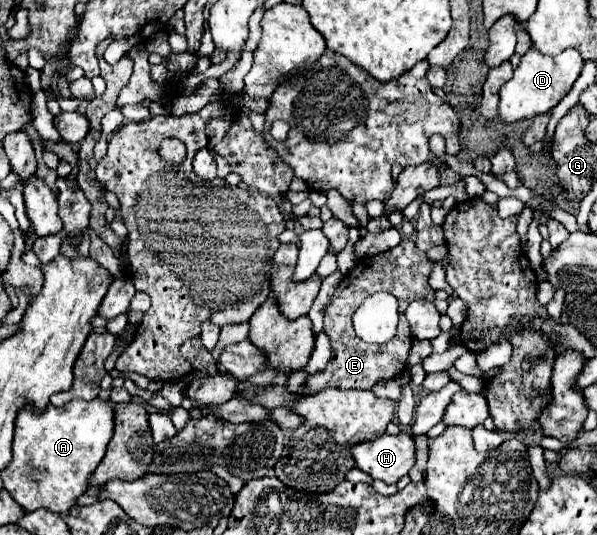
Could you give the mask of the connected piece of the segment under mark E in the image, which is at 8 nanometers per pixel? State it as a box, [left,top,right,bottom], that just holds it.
[305,240,435,392]

